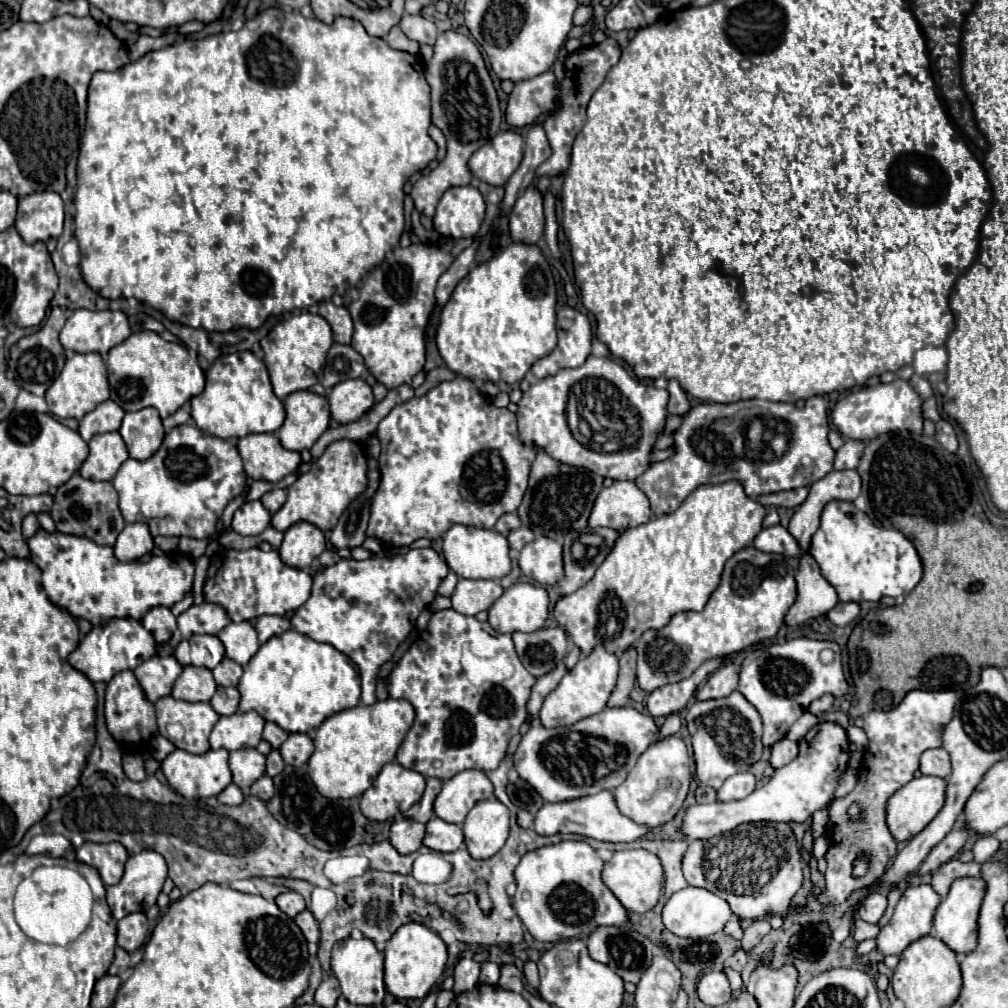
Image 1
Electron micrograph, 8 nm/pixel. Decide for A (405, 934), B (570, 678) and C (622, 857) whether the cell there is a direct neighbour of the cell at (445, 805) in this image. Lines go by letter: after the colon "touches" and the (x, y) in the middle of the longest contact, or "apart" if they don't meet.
A: apart
B: apart
C: apart

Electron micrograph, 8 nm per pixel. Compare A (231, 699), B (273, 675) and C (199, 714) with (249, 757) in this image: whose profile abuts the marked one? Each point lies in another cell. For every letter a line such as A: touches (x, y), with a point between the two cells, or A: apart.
A: apart
B: apart
C: apart

